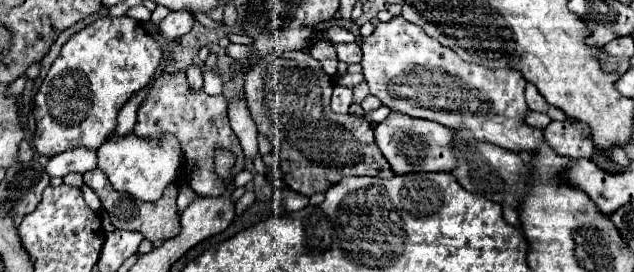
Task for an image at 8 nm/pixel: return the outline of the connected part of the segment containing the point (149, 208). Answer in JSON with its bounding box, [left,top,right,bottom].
[83,168,179,242]

